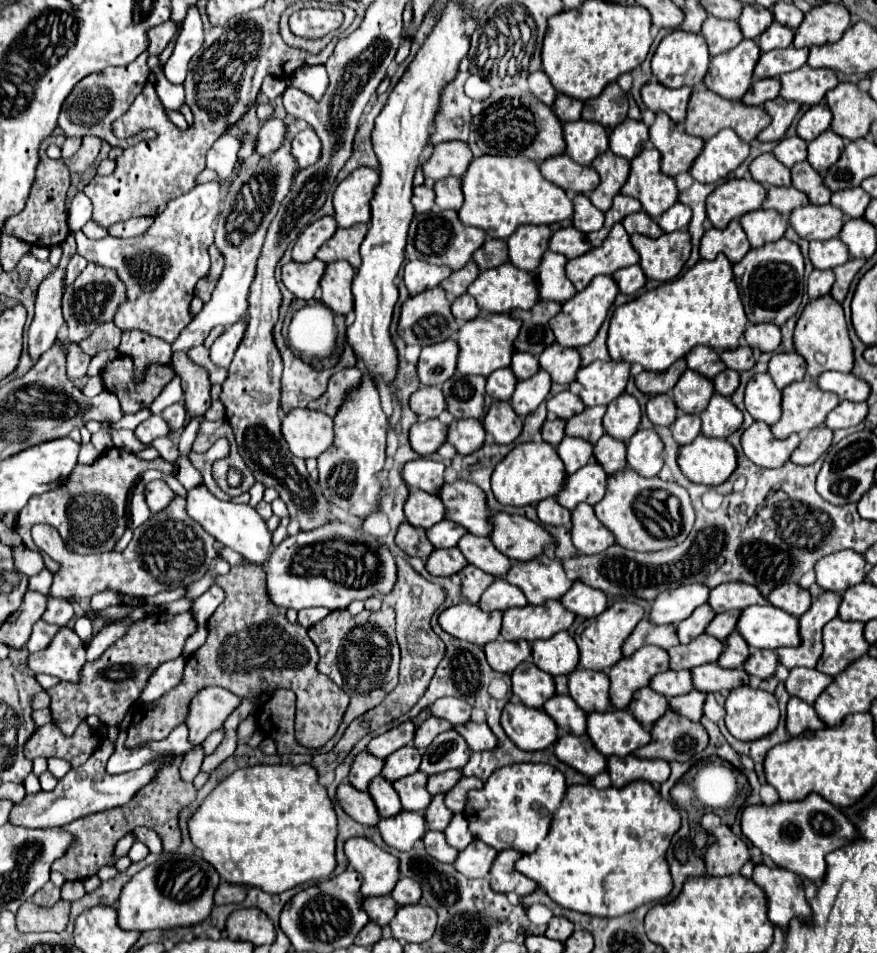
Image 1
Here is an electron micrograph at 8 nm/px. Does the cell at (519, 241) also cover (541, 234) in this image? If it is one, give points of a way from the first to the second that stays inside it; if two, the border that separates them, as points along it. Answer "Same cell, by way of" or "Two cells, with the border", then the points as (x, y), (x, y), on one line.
Same cell, by way of (527, 244)

